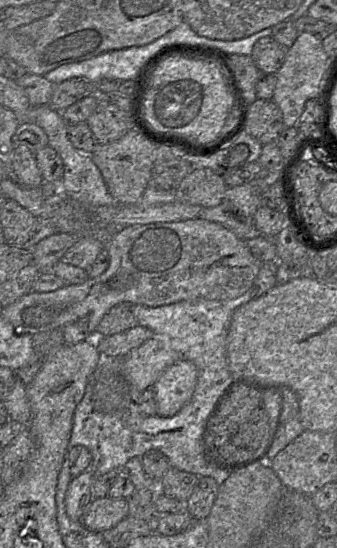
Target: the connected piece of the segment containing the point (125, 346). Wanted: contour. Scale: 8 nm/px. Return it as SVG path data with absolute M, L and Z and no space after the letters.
M136 326L129 330L105 337L96 337L96 347L102 356L123 357L140 347L155 334L152 330Z

